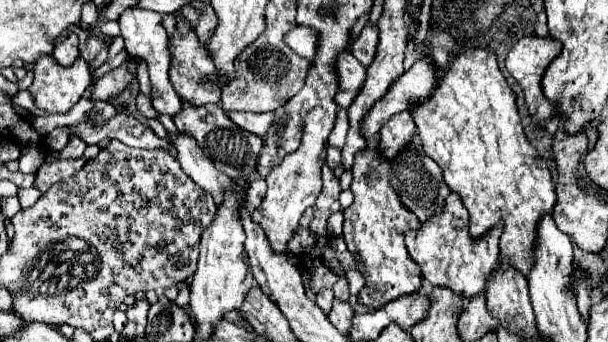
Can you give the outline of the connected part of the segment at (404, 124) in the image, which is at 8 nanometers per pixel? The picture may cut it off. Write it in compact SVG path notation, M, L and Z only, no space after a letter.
M409 111L393 115L379 131L379 155L391 161L405 147L405 143L409 143L413 133L415 123Z

